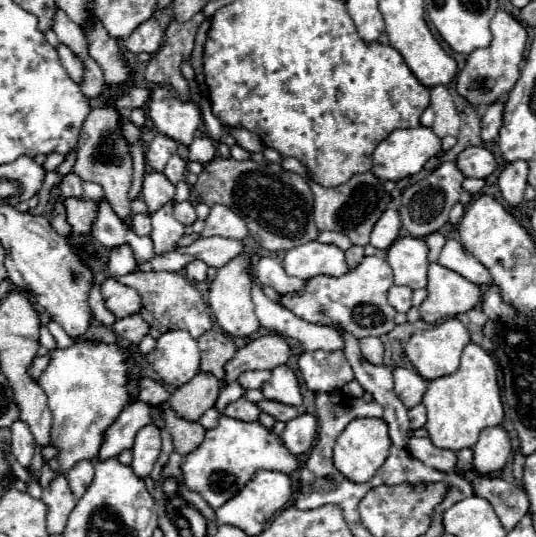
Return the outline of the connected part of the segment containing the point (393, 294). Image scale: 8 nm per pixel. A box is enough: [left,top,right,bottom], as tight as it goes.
[388,287,412,313]

